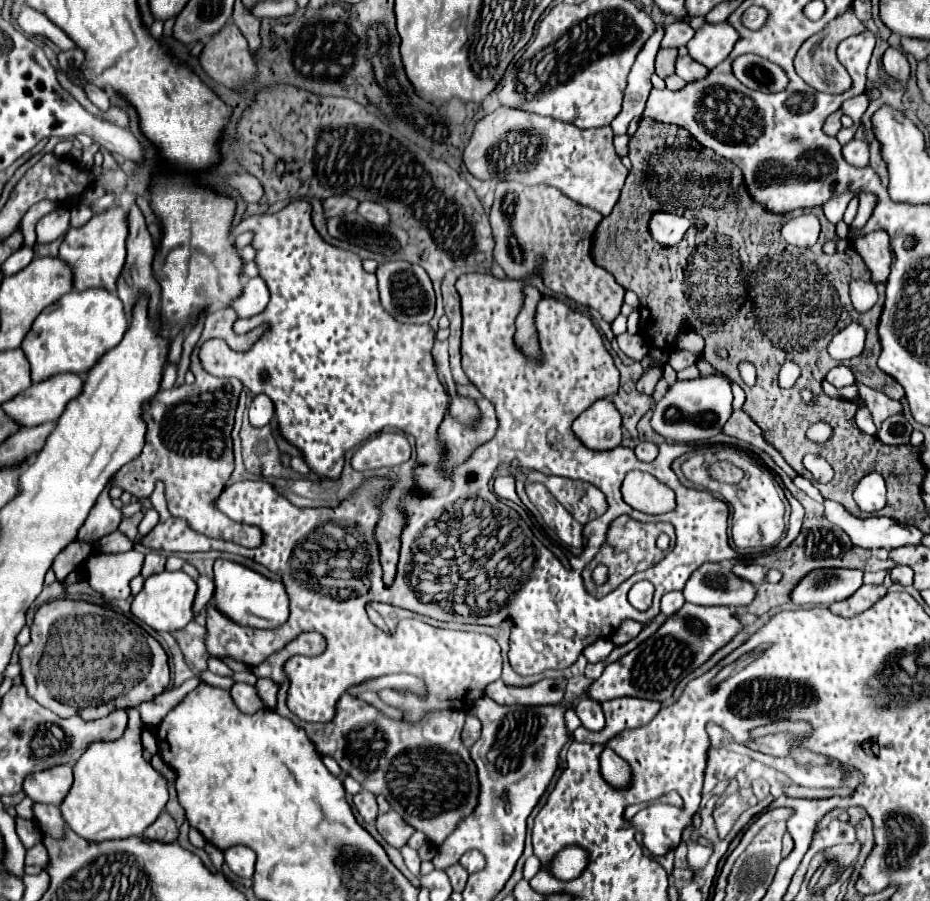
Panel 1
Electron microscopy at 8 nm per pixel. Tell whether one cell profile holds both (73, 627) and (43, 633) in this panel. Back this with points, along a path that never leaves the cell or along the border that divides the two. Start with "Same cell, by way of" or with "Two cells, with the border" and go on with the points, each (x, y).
Same cell, by way of (53, 615), (44, 629)

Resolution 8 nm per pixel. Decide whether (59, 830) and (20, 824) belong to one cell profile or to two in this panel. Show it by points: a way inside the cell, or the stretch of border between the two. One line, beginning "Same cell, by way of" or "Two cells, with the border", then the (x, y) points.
Two cells, with the border (33, 820), (35, 820), (39, 824), (40, 830), (42, 831), (42, 834), (44, 834)

